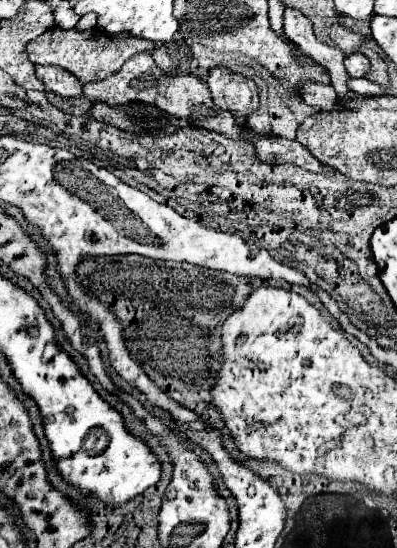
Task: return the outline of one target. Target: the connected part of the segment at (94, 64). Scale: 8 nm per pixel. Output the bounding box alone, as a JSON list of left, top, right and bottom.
[26,26,154,84]

